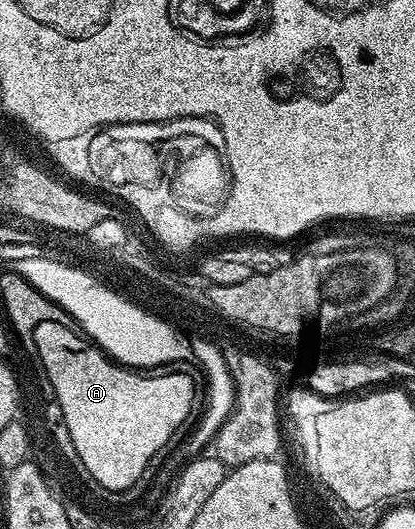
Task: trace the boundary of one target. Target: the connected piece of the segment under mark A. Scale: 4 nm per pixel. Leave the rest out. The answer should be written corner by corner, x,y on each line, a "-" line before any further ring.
61,325
40,329
36,352
38,364
43,365
47,373
47,382
52,390
50,393
61,406
73,448
89,470
89,476
108,492
120,492
135,486
153,452
160,451
161,446
177,431
177,426
189,415
193,401
191,382
187,382
187,378
155,378
155,382
147,382
147,378
119,374
119,370
111,370
104,351
87,350
79,338
71,338
71,334
66,334

